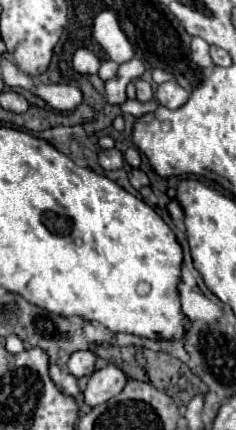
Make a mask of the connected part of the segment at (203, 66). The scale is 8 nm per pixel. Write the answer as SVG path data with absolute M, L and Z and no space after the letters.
M192 37L192 43L190 43L192 61L196 63L196 67L198 67L200 71L206 71L206 69L210 69L210 67L214 65L212 59L210 59L208 49L210 49L210 45L208 45L204 39L200 39L200 37Z

